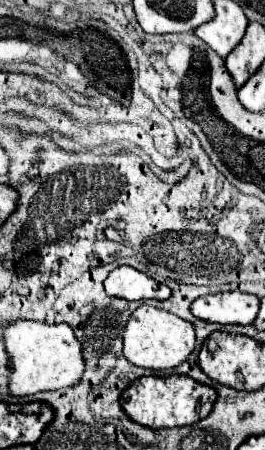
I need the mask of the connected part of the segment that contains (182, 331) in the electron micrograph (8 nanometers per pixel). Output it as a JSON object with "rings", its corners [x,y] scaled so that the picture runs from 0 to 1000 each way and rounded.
{"rings":[[[536,676],[528,684],[513,684],[498,693],[498,702],[475,720],[468,791],[528,818],[626,822],[626,818],[657,818],[657,813],[679,813],[687,804],[702,804],[717,796],[717,787],[732,782],[732,760],[740,760],[732,720],[657,702],[649,693]]]}

